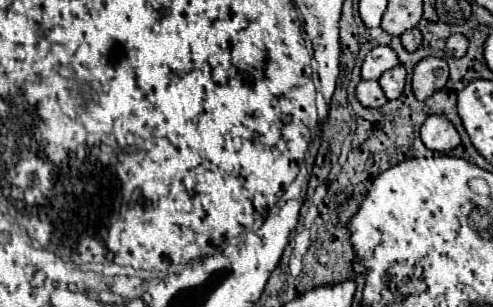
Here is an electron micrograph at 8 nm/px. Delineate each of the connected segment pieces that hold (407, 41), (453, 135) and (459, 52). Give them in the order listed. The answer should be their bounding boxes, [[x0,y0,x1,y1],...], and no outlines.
[[401,29,421,51],[421,115,461,151],[445,35,469,57]]

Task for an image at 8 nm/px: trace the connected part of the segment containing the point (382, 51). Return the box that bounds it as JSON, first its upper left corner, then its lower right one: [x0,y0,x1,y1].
[361,45,399,79]

